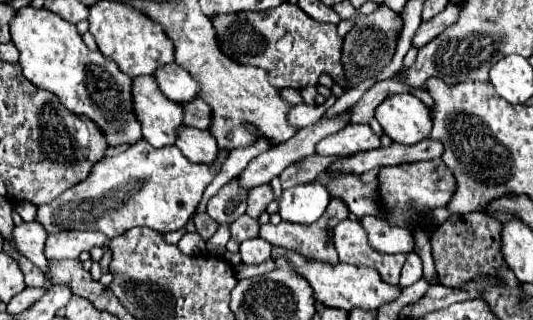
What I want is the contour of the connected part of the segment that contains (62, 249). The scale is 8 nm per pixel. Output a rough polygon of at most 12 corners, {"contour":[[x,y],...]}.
{"contour":[[92,230],[50,234],[48,260],[78,260],[80,252],[108,240]]}

